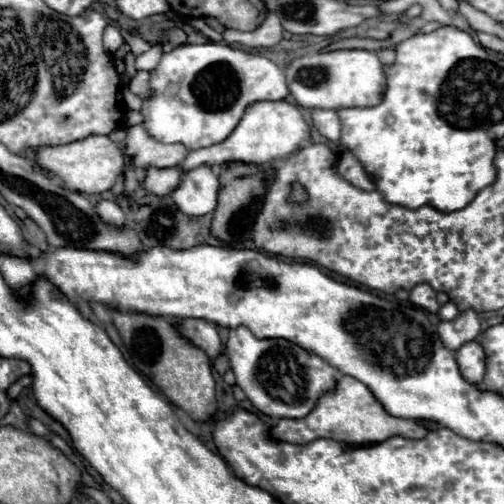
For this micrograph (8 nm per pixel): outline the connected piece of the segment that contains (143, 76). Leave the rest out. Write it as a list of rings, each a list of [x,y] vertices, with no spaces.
[[[137,71],[137,77],[131,81],[131,91],[139,97],[147,97],[149,95],[149,73],[147,71]]]

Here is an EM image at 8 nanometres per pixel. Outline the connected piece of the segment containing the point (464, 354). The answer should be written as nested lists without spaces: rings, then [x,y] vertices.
[[[477,341],[465,343],[461,349],[457,349],[457,365],[465,381],[479,383],[485,373],[485,351]]]

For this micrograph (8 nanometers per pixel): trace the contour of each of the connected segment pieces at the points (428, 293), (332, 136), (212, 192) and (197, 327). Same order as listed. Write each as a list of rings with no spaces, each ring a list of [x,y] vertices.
[[[419,283],[411,289],[409,293],[409,301],[425,311],[431,311],[431,313],[437,313],[439,311],[439,303],[435,299],[435,291],[427,285],[427,283]]]
[[[313,109],[313,125],[331,143],[339,143],[339,117],[333,109]]]
[[[199,165],[197,169],[183,175],[181,183],[177,189],[173,189],[173,193],[169,193],[169,197],[181,213],[189,217],[201,217],[213,213],[217,207],[217,193],[219,181],[215,167]]]
[[[183,319],[183,321],[177,321],[175,325],[181,329],[181,333],[193,345],[201,347],[211,359],[217,359],[219,355],[225,353],[221,339],[219,339],[219,333],[217,333],[213,323],[209,323],[205,319]]]

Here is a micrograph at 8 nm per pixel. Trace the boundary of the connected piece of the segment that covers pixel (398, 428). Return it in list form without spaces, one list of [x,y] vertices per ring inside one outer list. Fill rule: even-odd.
[[[343,375],[337,381],[337,391],[323,395],[317,401],[317,407],[305,419],[279,419],[277,425],[271,429],[271,435],[275,439],[283,439],[289,443],[309,443],[317,437],[329,437],[335,441],[343,441],[347,445],[367,445],[397,435],[407,439],[423,439],[427,435],[427,429],[417,421],[399,419],[385,413],[385,407],[373,397],[373,393],[369,393],[367,385]]]

